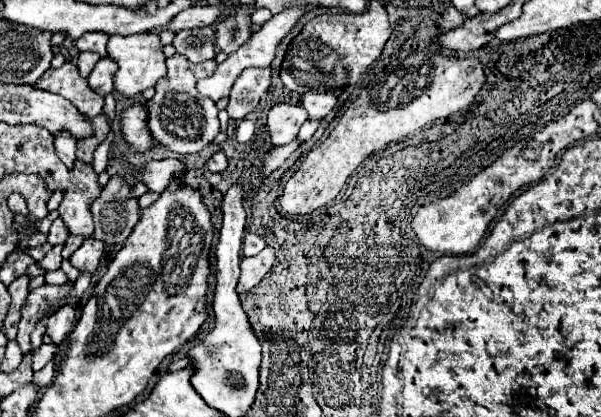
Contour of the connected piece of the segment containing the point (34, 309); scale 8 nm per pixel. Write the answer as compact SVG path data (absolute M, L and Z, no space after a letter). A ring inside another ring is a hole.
M65 284L65 286L39 286L35 290L29 292L25 306L21 308L21 320L19 320L19 334L17 334L17 344L21 348L23 354L31 352L31 340L29 334L33 332L37 320L43 316L43 312L53 304L59 302L65 294L69 294L73 290L73 284Z

